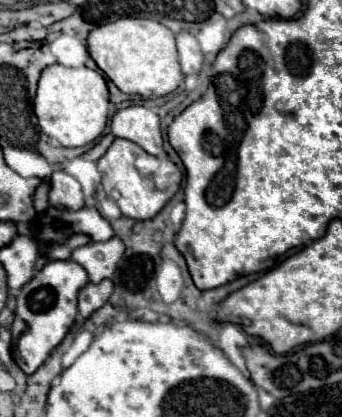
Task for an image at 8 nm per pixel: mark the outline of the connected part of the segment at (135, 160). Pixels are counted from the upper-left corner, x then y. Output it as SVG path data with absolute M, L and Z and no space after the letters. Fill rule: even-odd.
M115 139L107 153L97 161L97 167L107 197L111 197L119 205L121 213L131 219L155 217L165 207L165 203L179 191L183 179L181 169L171 159L149 155L129 139Z

